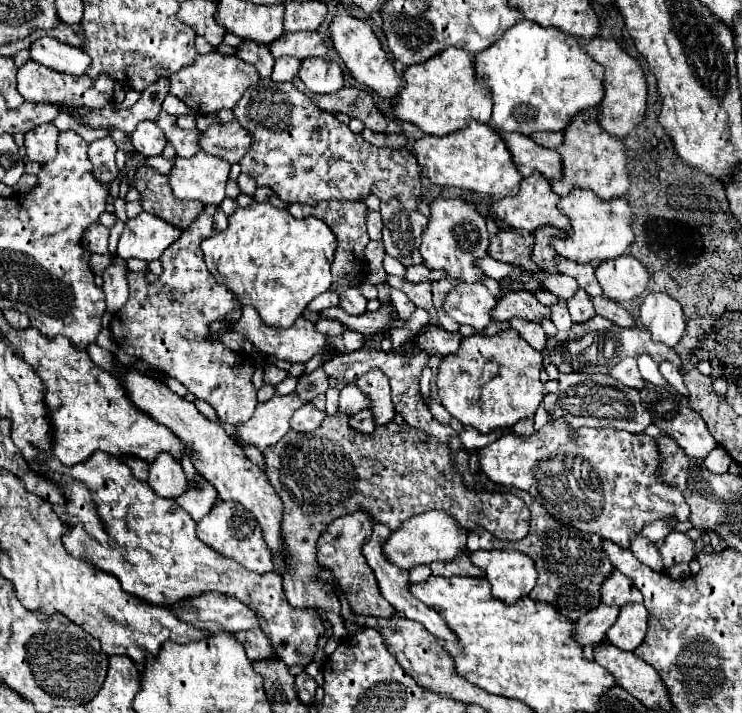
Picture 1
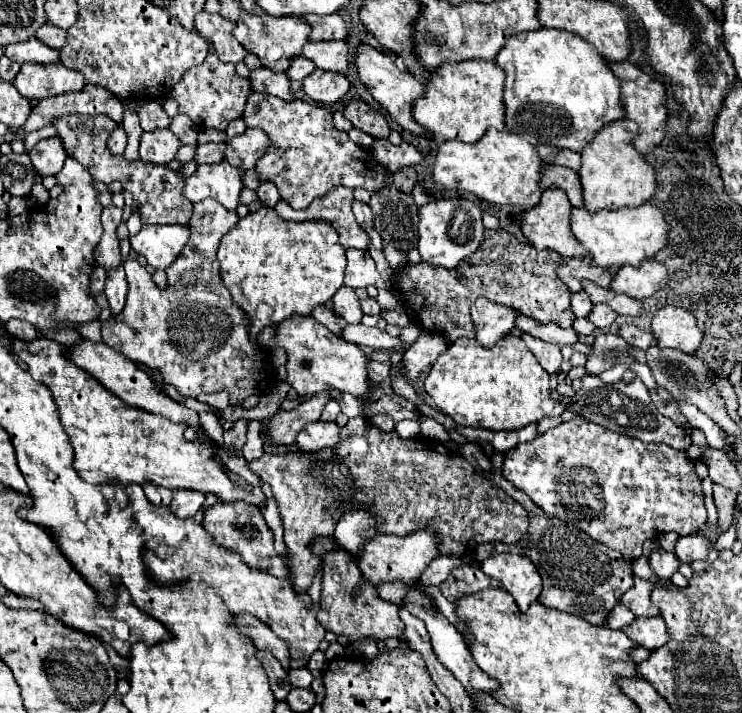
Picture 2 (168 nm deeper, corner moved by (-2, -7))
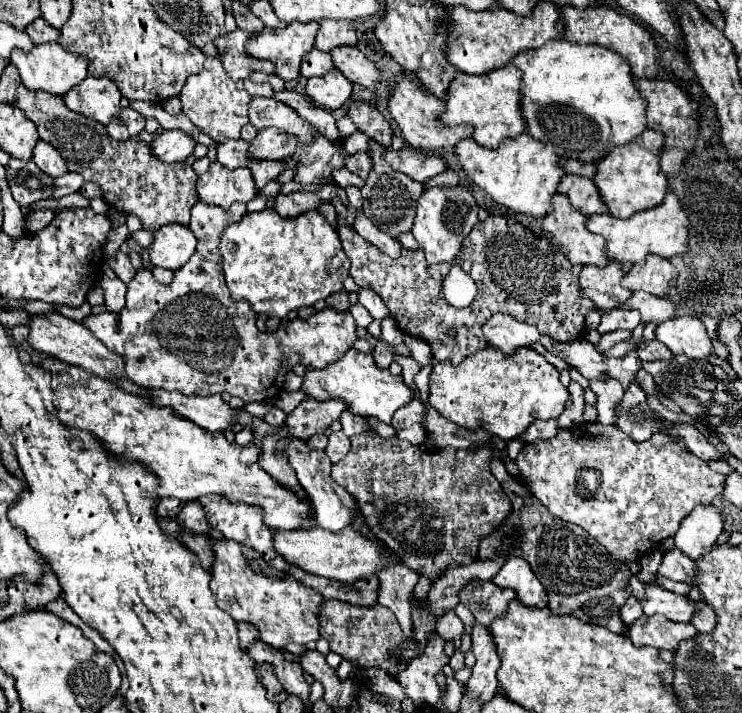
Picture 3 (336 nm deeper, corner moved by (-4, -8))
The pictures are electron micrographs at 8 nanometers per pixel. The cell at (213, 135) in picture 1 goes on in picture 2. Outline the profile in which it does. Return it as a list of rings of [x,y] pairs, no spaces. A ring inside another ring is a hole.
[[[247,129],[243,135],[235,135],[233,139],[227,139],[227,151],[223,153],[233,167],[241,167],[247,171],[255,167],[257,159],[267,149],[267,143],[269,139],[263,129]]]

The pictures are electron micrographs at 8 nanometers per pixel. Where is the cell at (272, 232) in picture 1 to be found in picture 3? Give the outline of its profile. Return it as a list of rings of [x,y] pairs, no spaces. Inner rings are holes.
[[[273,208],[261,212],[249,212],[241,222],[229,226],[221,236],[225,282],[233,300],[247,300],[257,314],[285,318],[291,310],[301,306],[313,306],[317,300],[325,300],[333,292],[343,290],[343,280],[349,276],[349,258],[341,248],[337,230],[317,212],[303,212],[295,218],[281,218]]]

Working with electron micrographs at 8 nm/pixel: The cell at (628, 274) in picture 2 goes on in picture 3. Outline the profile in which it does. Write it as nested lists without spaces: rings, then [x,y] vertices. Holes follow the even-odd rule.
[[[649,254],[645,258],[645,266],[635,264],[623,278],[623,288],[637,292],[649,292],[655,296],[667,296],[669,288],[671,288],[671,280],[675,276],[675,268],[669,260],[657,256],[657,254]]]

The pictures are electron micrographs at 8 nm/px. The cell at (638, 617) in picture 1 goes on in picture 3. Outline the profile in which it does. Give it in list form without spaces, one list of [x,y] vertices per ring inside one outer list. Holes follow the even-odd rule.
[[[661,614],[641,616],[629,626],[629,638],[635,646],[653,646],[657,650],[677,650],[679,642],[697,634],[693,624],[671,622]]]

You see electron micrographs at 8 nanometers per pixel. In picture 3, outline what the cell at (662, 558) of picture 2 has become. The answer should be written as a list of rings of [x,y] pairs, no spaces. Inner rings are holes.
[[[673,548],[663,556],[659,574],[663,574],[669,580],[675,582],[685,582],[689,586],[695,586],[695,578],[697,578],[697,564],[695,560],[687,558],[681,550]]]

